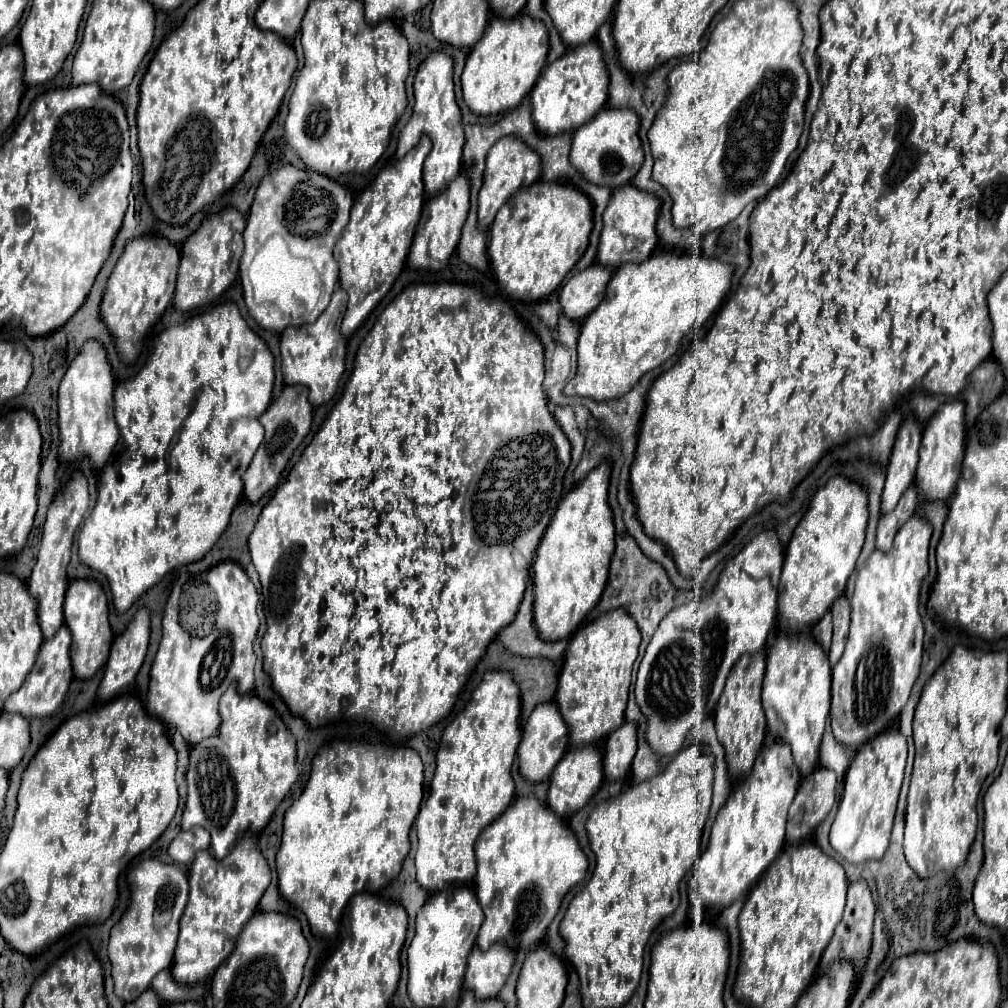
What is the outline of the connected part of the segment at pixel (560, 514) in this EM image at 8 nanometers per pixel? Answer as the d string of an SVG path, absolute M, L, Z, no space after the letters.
M603 461L559 503L533 561L535 627L545 641L573 633L597 605L615 553L615 525L609 507L611 465Z

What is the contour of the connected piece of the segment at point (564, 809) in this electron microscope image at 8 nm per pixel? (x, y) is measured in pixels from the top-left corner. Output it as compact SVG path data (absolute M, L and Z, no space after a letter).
M589 745L589 747L573 747L563 755L561 763L557 763L557 767L553 769L549 795L547 795L547 805L559 817L569 817L571 813L575 813L575 811L579 811L579 809L583 809L587 805L587 801L601 787L601 783L603 783L601 753L593 745Z

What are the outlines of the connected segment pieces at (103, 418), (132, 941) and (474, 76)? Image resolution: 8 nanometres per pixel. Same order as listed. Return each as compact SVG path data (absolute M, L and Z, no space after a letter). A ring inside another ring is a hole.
M95 339L85 341L59 385L59 457L63 461L75 461L77 457L87 455L95 469L105 465L119 439L113 415L113 387L115 377L107 359L107 349Z
M157 859L141 861L137 867L133 867L133 871L129 873L129 885L129 907L111 929L109 939L109 959L113 965L115 995L127 1003L137 999L137 995L141 995L149 987L151 979L159 971L171 967L179 933L179 919L183 915L189 895L187 873L183 871L183 867L175 863L161 863ZM157 915L165 917L163 925L157 925Z
M527 13L517 15L517 19L491 17L485 35L479 39L477 47L471 49L461 75L463 99L467 107L479 115L495 115L519 107L521 99L531 91L541 69L545 67L547 51L549 33L543 23L537 23L537 19Z

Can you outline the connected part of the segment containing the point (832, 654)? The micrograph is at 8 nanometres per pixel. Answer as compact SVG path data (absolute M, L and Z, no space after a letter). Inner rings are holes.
M841 595L833 603L831 613L833 613L833 643L831 643L831 651L829 651L829 663L833 667L843 653L845 639L849 633L849 601L845 595Z

